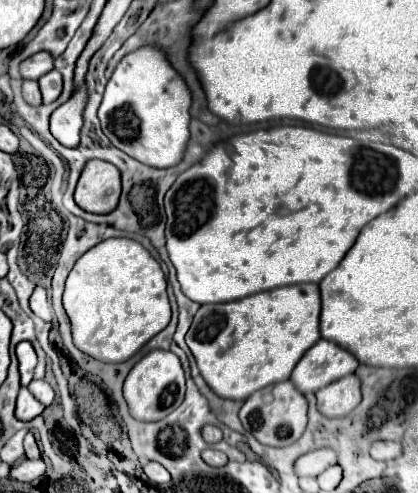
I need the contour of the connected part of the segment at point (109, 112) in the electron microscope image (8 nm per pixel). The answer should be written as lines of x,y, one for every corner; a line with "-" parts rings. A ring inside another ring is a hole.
142,47
126,55
110,77
98,119
110,143
148,167
174,167
182,161
190,131
190,91
156,47

